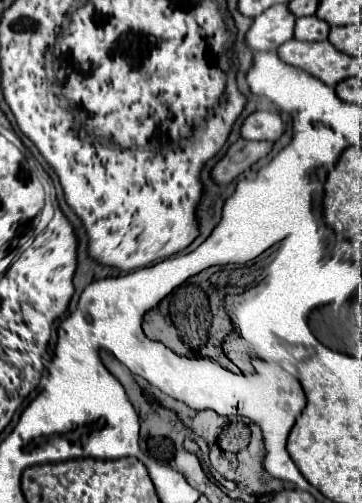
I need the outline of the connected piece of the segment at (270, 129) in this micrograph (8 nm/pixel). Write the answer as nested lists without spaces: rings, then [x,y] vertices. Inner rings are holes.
[[[257,110],[251,114],[243,126],[241,126],[241,136],[247,140],[279,140],[285,132],[285,120],[281,118],[279,112],[267,112],[267,110]]]

